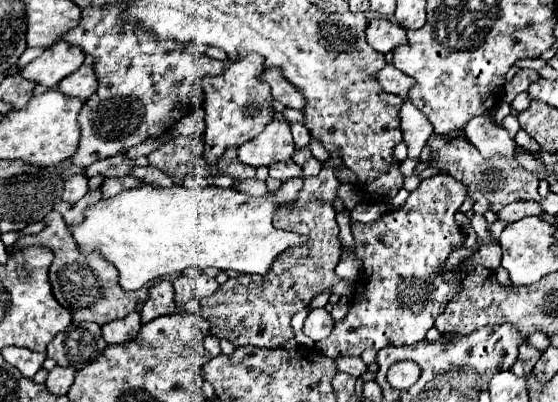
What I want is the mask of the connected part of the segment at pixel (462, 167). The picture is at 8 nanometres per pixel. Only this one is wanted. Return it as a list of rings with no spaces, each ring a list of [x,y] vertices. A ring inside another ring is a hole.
[[[430,135],[428,139],[428,149],[432,155],[432,169],[438,169],[444,175],[452,175],[456,177],[460,183],[466,185],[468,189],[468,197],[474,201],[474,211],[478,215],[484,215],[486,211],[498,211],[514,201],[520,199],[532,199],[532,201],[540,201],[540,195],[536,193],[538,189],[538,179],[534,175],[530,175],[526,169],[522,169],[520,165],[514,167],[512,171],[504,173],[502,169],[494,167],[488,159],[484,159],[478,149],[470,143],[470,139],[466,139],[466,135],[458,135],[458,137],[448,137],[448,135]]]

